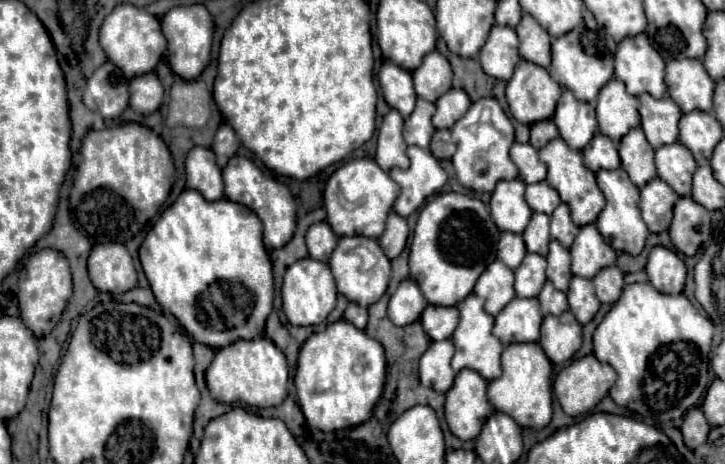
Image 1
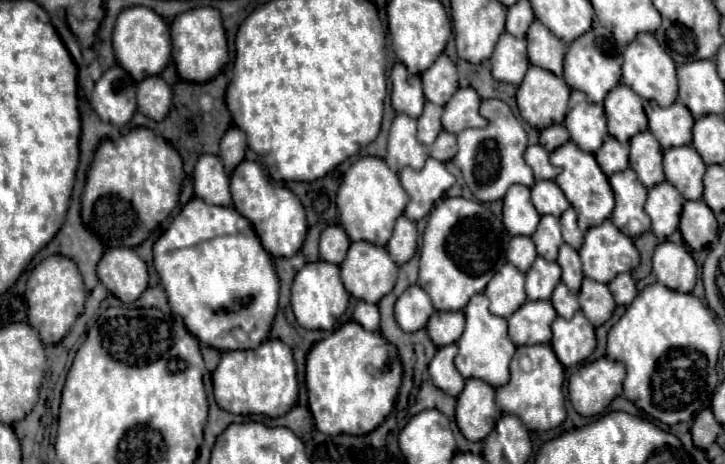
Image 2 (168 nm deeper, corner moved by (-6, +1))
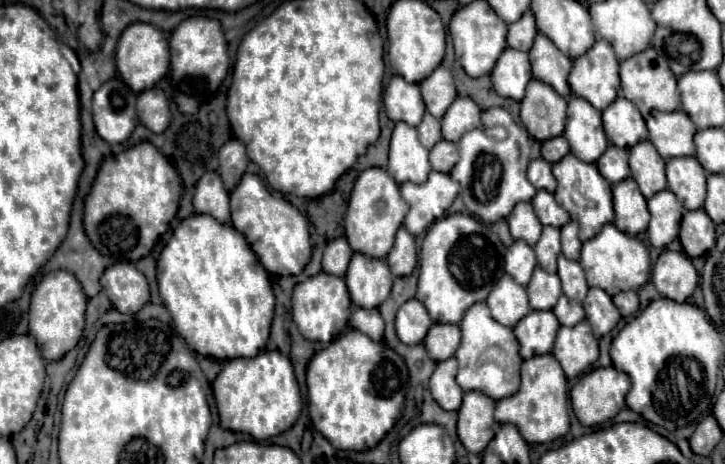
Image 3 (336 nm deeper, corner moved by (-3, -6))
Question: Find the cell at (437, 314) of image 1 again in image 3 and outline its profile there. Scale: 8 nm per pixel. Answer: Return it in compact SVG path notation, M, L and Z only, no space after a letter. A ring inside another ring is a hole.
M433 324L427 338L425 338L425 348L435 362L449 360L461 340L461 330L457 324Z

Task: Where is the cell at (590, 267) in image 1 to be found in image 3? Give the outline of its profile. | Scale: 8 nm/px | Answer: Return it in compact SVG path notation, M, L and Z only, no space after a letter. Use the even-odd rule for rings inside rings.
M605 224L595 238L583 242L579 264L585 270L587 284L603 288L609 296L615 296L625 290L639 290L649 280L651 272L647 246L637 236L621 232L615 224Z

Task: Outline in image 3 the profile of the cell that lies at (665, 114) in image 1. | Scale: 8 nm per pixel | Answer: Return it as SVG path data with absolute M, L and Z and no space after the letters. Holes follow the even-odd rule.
M653 110L647 118L647 128L649 128L649 140L663 158L695 154L693 136L697 128L683 110L675 112Z

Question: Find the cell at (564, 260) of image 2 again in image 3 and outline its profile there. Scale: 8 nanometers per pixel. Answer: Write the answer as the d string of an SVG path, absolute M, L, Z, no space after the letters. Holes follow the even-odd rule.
M561 254L561 258L557 260L557 264L559 264L557 276L561 278L563 294L565 294L569 300L573 300L573 302L583 302L589 286L587 286L587 282L585 282L585 274L583 274L579 262L567 260L567 258Z

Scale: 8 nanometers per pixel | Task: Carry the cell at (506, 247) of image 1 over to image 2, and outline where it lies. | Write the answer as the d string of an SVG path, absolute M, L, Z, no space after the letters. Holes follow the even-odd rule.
M518 235L518 237L512 237L510 239L510 245L508 245L508 261L516 267L516 269L520 269L522 273L526 273L528 271L528 267L534 263L534 259L536 259L536 247L534 247L534 243L532 243L532 239L530 237L522 237L522 235Z

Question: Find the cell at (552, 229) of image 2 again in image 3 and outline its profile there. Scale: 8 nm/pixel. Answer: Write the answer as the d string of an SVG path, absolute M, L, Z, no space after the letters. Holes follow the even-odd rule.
M545 226L539 242L535 244L535 254L539 260L539 266L547 270L549 274L557 272L557 256L561 252L559 244L559 230L553 226Z

